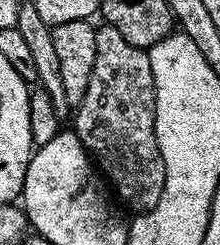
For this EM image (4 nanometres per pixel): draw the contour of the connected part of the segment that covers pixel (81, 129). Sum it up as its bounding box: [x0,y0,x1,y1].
[74,25,165,212]

